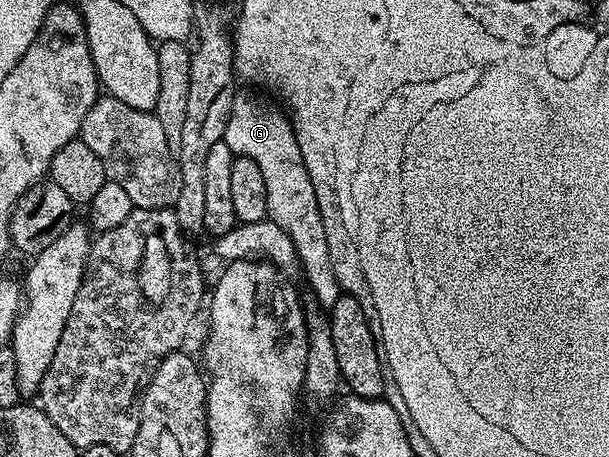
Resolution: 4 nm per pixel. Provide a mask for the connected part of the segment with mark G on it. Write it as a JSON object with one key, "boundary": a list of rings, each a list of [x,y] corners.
{"boundary":[[[237,98],[232,101],[232,113],[226,122],[223,140],[230,146],[233,157],[245,156],[258,162],[258,170],[262,170],[262,179],[266,182],[268,219],[282,226],[290,242],[294,242],[294,250],[300,259],[299,269],[314,292],[313,299],[321,308],[331,310],[342,294],[342,286],[330,263],[330,246],[326,246],[322,214],[316,205],[310,174],[306,174],[302,162],[302,150],[298,150],[292,121],[283,111],[275,112],[256,100]]]}

